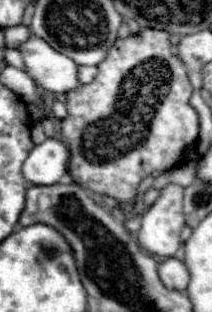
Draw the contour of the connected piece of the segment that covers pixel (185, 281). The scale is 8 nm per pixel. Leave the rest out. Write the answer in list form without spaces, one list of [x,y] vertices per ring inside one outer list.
[[[169,257],[163,263],[159,263],[159,277],[163,281],[165,287],[169,289],[177,289],[177,291],[185,291],[189,285],[189,271],[185,267],[183,261]]]

